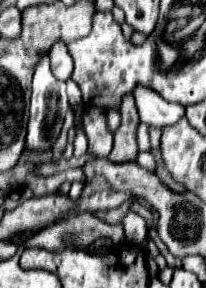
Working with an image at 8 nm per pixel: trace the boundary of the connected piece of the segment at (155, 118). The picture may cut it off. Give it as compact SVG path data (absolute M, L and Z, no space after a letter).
M138 84L138 88L134 88L132 94L136 98L140 120L150 126L162 128L174 124L184 114L182 104L170 104L168 100L162 100L162 96L158 96L152 88L142 88L142 84Z

